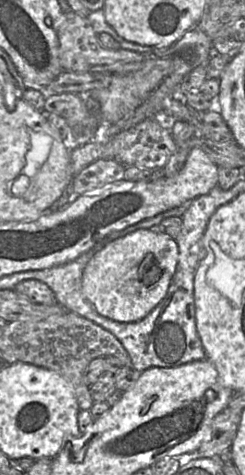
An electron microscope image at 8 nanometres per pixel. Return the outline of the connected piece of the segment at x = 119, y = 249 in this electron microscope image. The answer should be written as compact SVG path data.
M139 229L112 240L89 260L82 275L82 291L100 315L117 322L137 322L165 298L177 262L175 239L151 229Z

